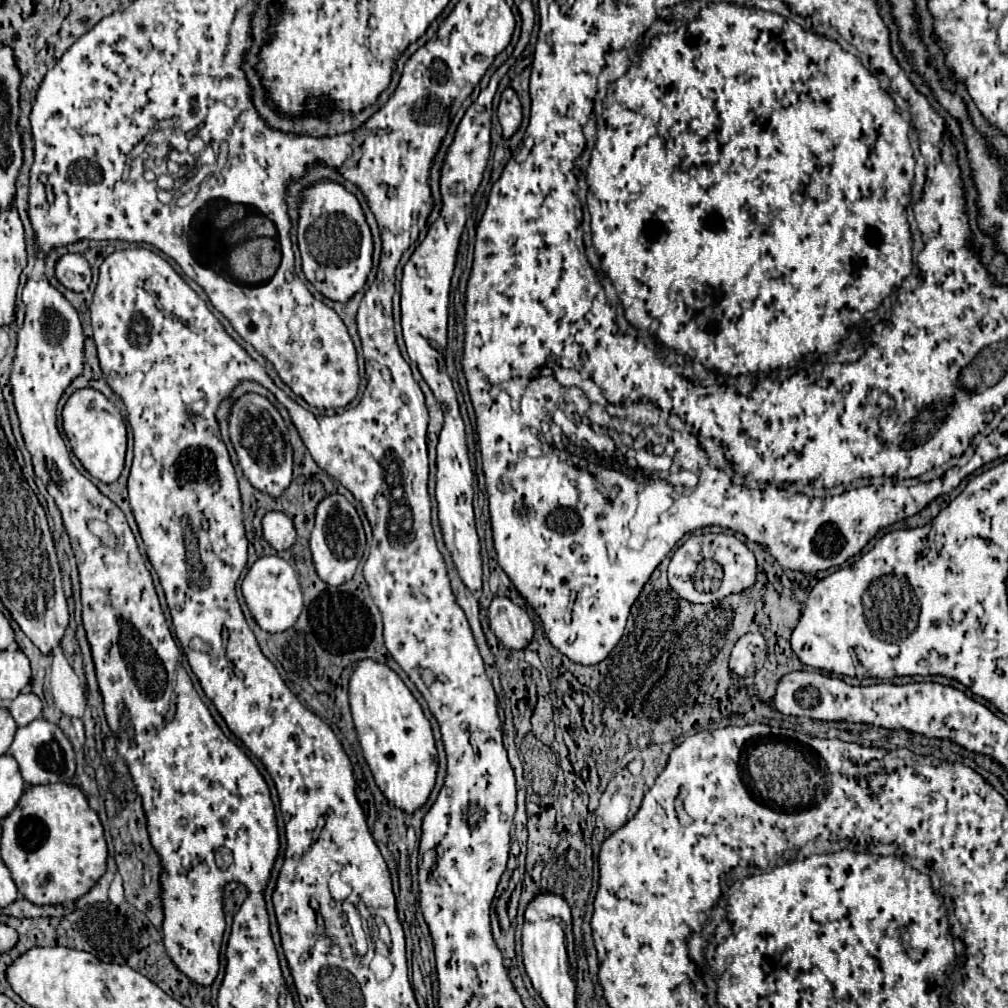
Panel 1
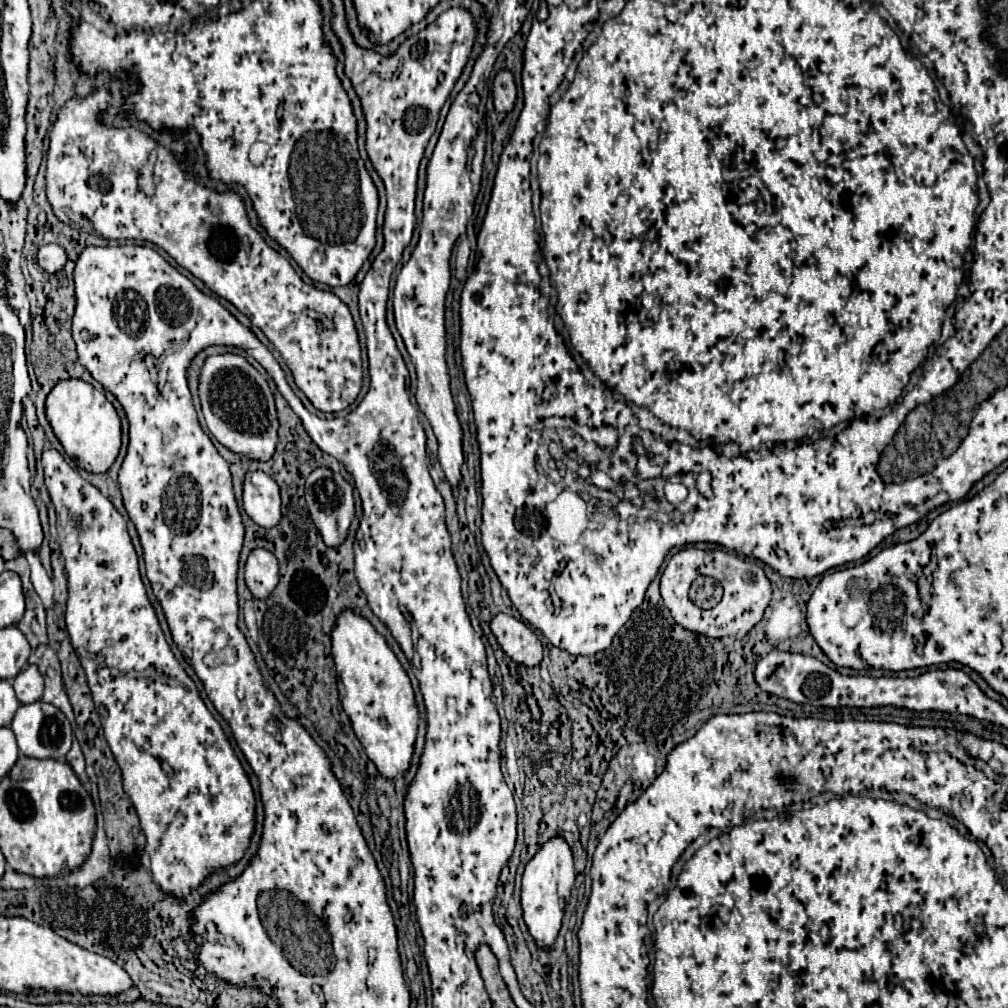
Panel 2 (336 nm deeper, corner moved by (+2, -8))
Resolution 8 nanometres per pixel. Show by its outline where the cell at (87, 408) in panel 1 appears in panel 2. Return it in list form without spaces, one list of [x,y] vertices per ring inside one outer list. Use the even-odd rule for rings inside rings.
[[[69,378],[61,380],[61,384],[57,384],[53,392],[49,392],[45,406],[47,420],[69,458],[73,458],[77,466],[87,472],[107,472],[121,448],[121,426],[119,416],[105,394],[83,380]]]

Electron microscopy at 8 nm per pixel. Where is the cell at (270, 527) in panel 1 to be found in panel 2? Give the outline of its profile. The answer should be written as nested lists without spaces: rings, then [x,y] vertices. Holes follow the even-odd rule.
[[[247,472],[243,482],[243,508],[263,528],[273,528],[281,520],[281,498],[277,482],[261,472]]]

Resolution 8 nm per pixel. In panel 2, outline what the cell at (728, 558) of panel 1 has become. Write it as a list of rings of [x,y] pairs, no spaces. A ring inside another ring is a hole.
[[[685,548],[669,560],[669,564],[661,576],[661,596],[663,596],[665,606],[671,612],[673,620],[677,624],[681,624],[685,630],[705,634],[709,638],[727,638],[729,636],[729,638],[741,640],[757,622],[761,622],[763,612],[771,600],[771,582],[767,580],[767,576],[755,562],[743,560],[737,554],[725,552],[721,548],[715,548],[711,552],[699,550],[699,548]],[[699,574],[709,574],[723,586],[723,600],[711,610],[697,608],[687,596],[691,582]]]

